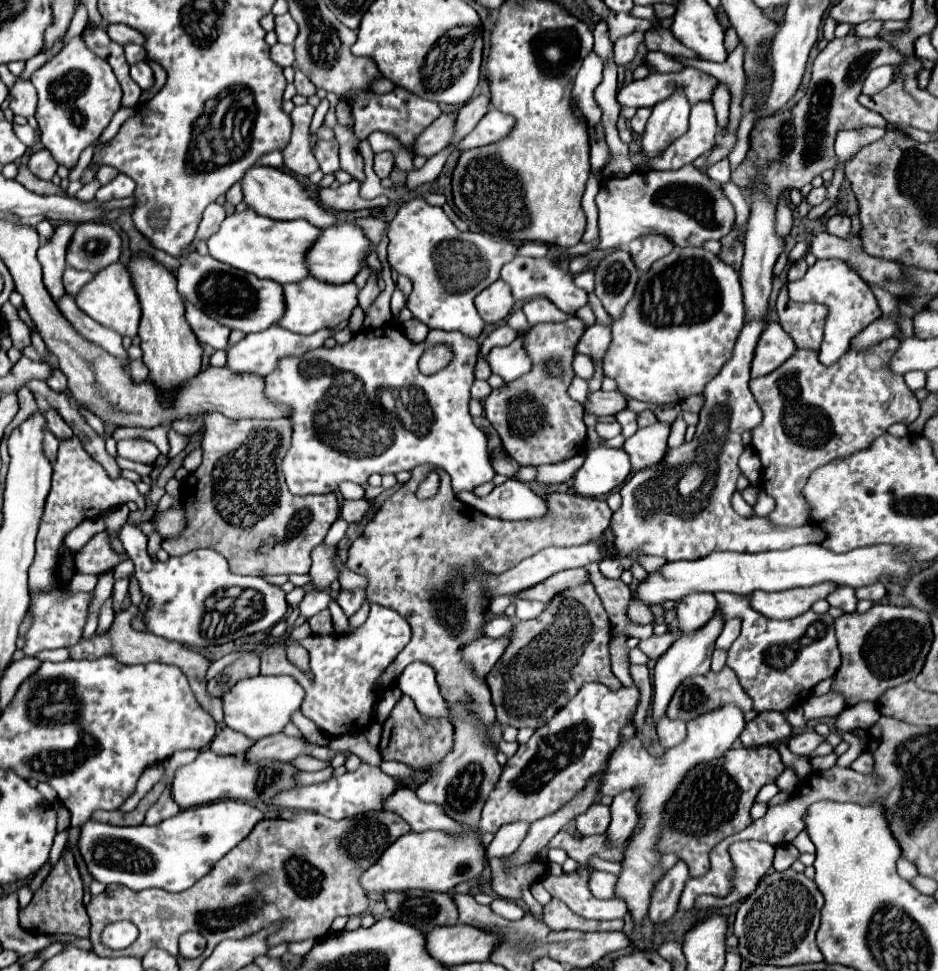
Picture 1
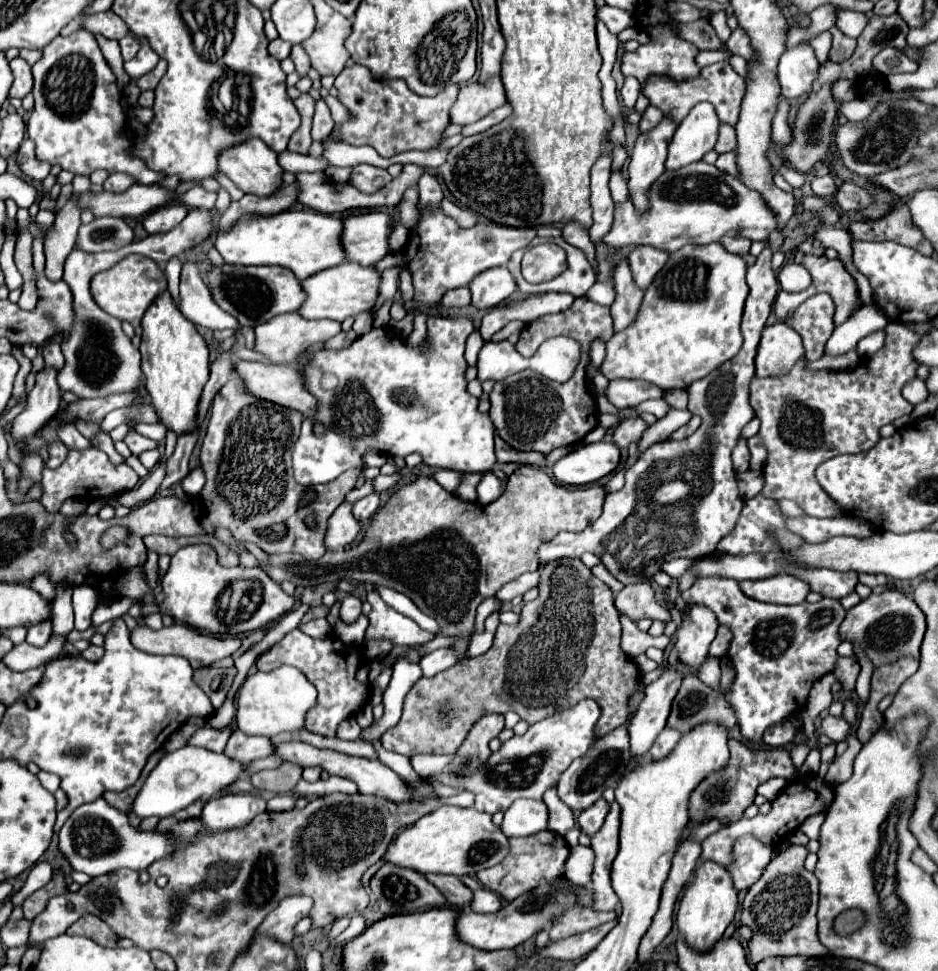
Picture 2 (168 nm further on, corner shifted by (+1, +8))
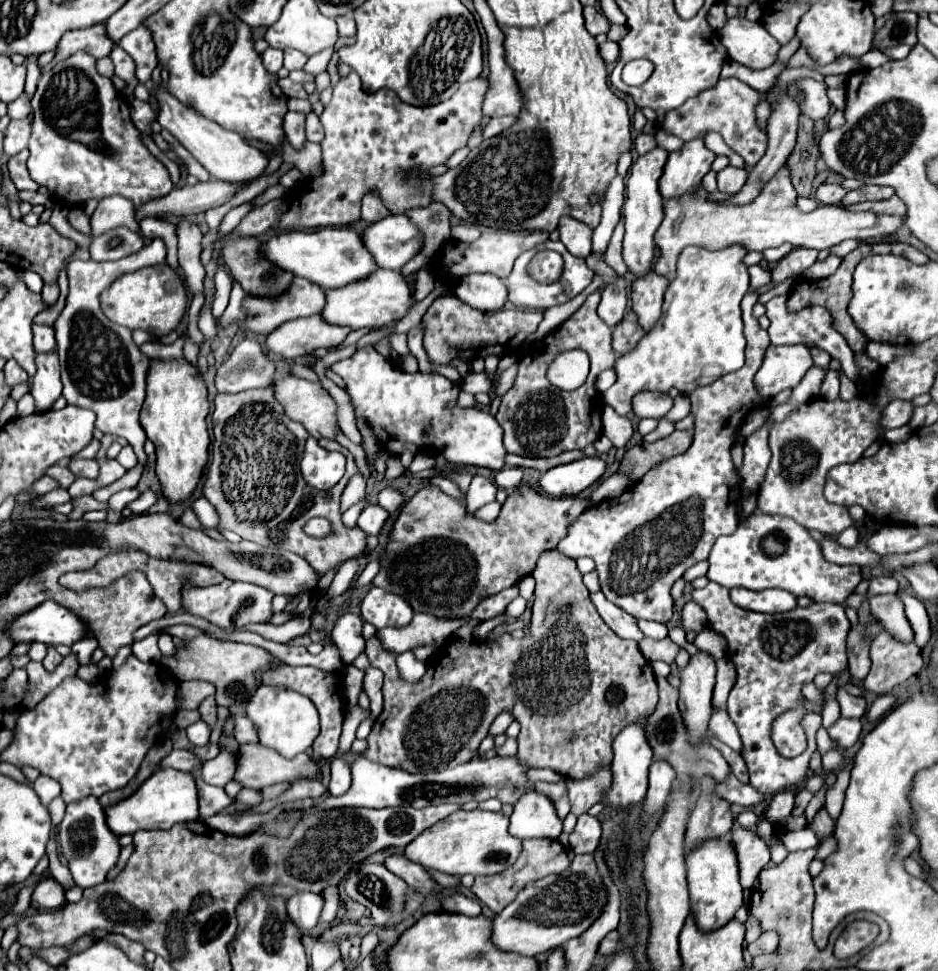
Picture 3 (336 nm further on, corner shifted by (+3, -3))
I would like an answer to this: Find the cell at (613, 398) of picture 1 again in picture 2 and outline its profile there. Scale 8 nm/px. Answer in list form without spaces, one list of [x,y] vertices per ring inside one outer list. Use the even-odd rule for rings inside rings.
[[[613,380],[607,388],[609,402],[619,410],[635,408],[651,398],[663,398],[663,394],[659,386],[643,380]]]

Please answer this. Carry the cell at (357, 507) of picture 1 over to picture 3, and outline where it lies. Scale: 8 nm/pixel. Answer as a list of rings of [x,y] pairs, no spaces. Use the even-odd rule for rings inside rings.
[[[365,505],[365,509],[359,515],[357,525],[369,535],[379,535],[379,531],[381,531],[383,523],[387,521],[387,517],[389,517],[389,513],[383,507],[379,507],[379,505]]]

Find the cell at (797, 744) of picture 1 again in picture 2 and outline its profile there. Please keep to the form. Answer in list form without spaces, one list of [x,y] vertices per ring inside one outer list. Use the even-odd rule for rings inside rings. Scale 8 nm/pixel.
[[[827,716],[827,718],[823,718],[823,724],[819,728],[819,734],[829,736],[833,742],[841,742],[841,740],[847,738],[847,734],[851,732],[851,728],[853,726],[843,716],[839,716],[839,718]]]

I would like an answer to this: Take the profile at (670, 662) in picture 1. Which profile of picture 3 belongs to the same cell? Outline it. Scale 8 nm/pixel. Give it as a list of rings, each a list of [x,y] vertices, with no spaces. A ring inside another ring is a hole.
[[[647,717],[633,725],[627,725],[613,741],[613,761],[611,761],[613,785],[605,795],[605,801],[611,803],[613,807],[637,805],[643,801],[647,793],[647,769],[653,761],[653,749],[649,749],[649,741],[645,741],[645,725],[647,725]]]

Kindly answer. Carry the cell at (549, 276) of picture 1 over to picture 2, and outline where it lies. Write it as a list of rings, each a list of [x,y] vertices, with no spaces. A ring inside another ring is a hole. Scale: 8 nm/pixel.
[[[539,236],[529,244],[529,248],[535,246],[535,244],[543,244],[543,242],[555,242],[555,244],[559,244],[561,248],[567,250],[567,260],[569,260],[567,270],[561,276],[557,276],[549,282],[529,284],[521,276],[521,256],[523,256],[525,250],[517,250],[507,264],[509,272],[513,274],[513,278],[517,282],[517,288],[525,296],[537,296],[537,294],[545,294],[545,292],[567,292],[567,294],[573,294],[573,296],[583,296],[595,284],[595,274],[593,274],[593,268],[589,264],[585,252],[567,244],[563,238],[539,238]]]

